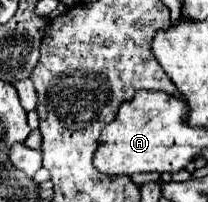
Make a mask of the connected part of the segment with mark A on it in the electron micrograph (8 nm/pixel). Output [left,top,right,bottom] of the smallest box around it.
[94,90,188,176]

